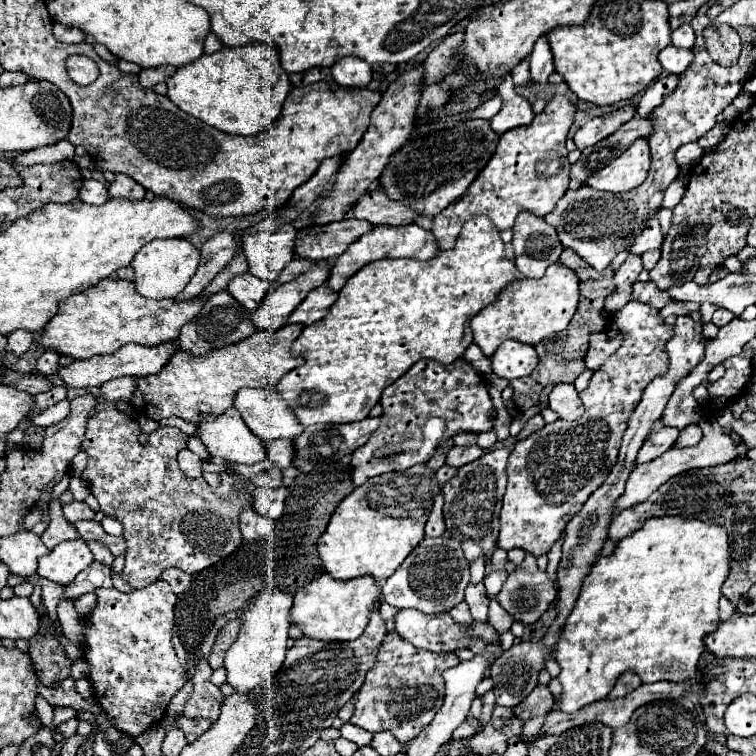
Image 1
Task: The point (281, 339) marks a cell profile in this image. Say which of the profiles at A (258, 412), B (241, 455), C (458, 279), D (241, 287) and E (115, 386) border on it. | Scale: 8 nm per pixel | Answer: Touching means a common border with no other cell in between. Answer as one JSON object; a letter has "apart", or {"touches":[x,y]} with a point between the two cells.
{"A":{"touches":[250,387]},"B":{"touches":[212,414]},"C":{"touches":[295,355]},"D":"apart","E":{"touches":[134,389]}}

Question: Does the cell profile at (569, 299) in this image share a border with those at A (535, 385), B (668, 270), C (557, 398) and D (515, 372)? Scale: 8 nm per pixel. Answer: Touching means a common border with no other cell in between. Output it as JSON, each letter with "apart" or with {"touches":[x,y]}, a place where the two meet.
{"A":{"touches":[577,304]},"B":"apart","C":"apart","D":{"touches":[514,340]}}

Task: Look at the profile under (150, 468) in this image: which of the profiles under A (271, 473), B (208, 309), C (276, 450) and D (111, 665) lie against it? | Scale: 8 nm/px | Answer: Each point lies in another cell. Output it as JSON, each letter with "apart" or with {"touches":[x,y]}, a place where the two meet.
{"A":{"touches":[239,474]},"B":"apart","C":"apart","D":{"touches":[148,584]}}

